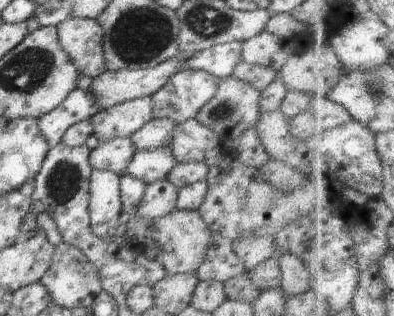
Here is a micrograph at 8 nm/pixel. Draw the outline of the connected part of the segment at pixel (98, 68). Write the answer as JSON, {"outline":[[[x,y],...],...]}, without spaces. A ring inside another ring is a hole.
{"outline":[[[70,17],[58,24],[56,29],[67,58],[81,74],[94,79],[106,71],[104,30],[96,19]]]}

